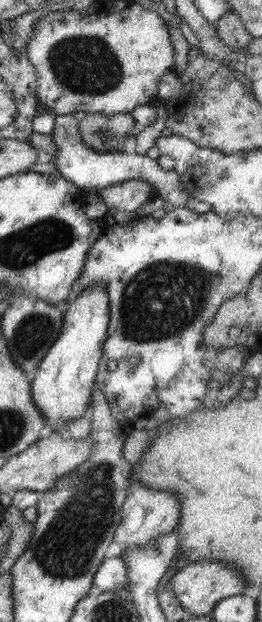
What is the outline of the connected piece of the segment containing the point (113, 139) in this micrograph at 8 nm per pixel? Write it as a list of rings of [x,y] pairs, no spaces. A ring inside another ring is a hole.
[[[130,113],[79,115],[78,131],[82,142],[98,153],[120,152],[136,121]]]

